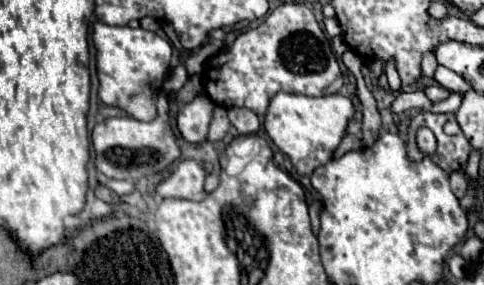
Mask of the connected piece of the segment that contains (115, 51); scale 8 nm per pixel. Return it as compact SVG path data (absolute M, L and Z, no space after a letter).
M94 20L92 40L96 46L96 74L98 74L98 98L106 106L124 108L136 120L154 120L156 104L154 96L166 78L172 46L168 40L154 32L130 26L108 26Z

